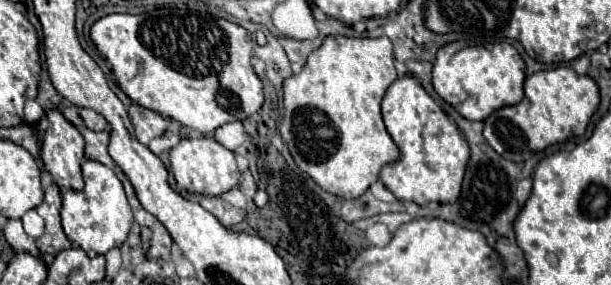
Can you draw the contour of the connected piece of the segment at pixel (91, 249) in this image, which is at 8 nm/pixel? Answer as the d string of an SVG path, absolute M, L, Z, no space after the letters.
M84 160L82 162L82 174L84 174L84 190L82 192L64 192L62 194L62 228L74 244L78 244L90 258L98 254L106 254L114 246L122 246L126 242L128 230L132 226L132 210L124 194L124 186L114 174L112 168L94 162Z

